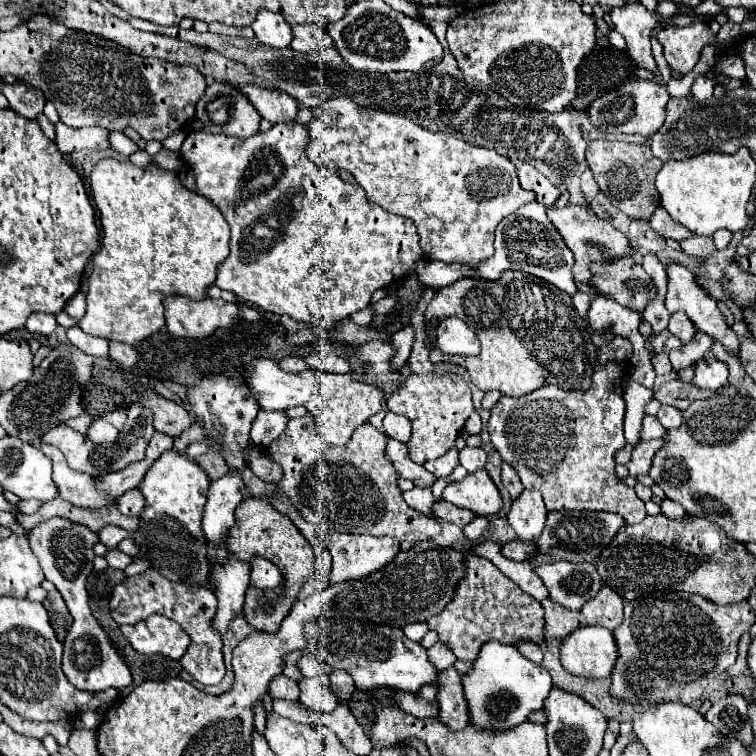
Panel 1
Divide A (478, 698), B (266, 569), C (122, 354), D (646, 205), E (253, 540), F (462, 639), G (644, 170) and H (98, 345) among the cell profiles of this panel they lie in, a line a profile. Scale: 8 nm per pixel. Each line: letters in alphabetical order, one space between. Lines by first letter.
A
B
C
D G
E
F
H

